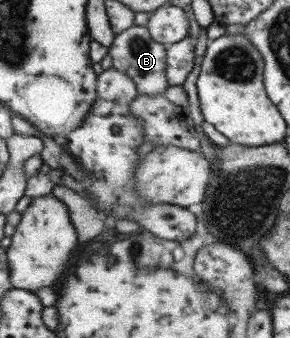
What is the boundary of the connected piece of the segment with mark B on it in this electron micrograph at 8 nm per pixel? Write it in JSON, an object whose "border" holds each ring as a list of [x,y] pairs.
{"border":[[[146,25],[133,26],[116,35],[116,41],[110,47],[109,54],[113,61],[112,67],[132,77],[140,94],[163,95],[170,87],[167,76],[167,49],[167,46],[154,41]]]}

